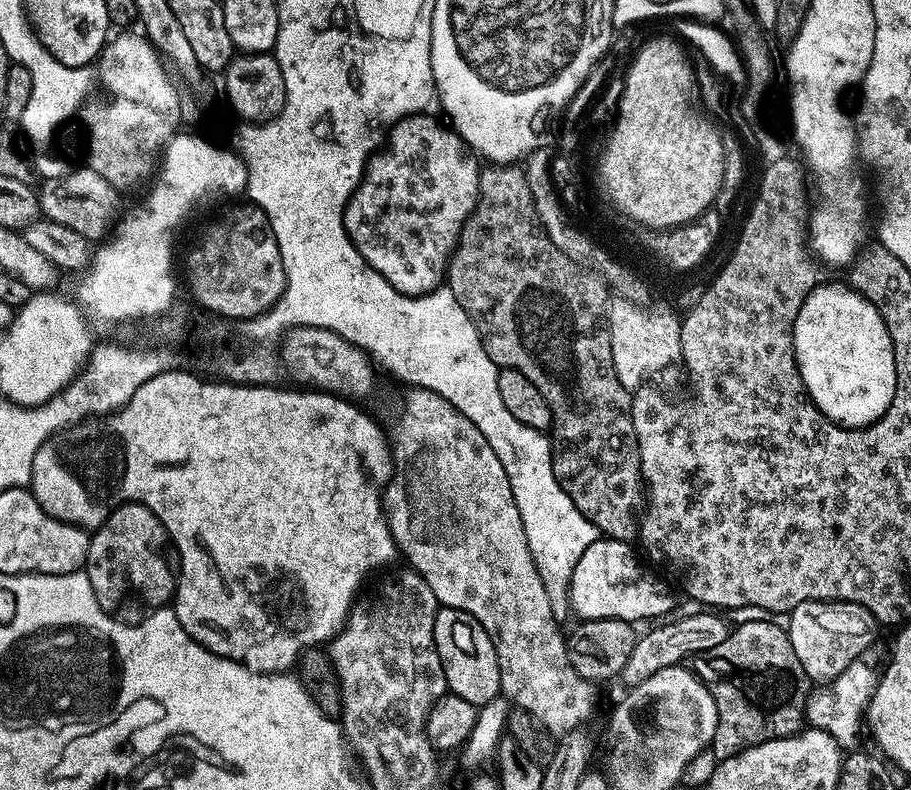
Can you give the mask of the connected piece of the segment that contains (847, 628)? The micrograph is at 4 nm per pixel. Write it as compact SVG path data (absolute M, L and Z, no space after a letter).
M811 600L802 602L793 608L787 617L786 631L790 642L794 646L794 654L802 662L802 670L806 670L809 681L824 680L820 682L831 682L835 680L846 666L850 666L855 660L861 659L864 651L876 640L878 625L875 618L861 604L845 604L842 600Z

